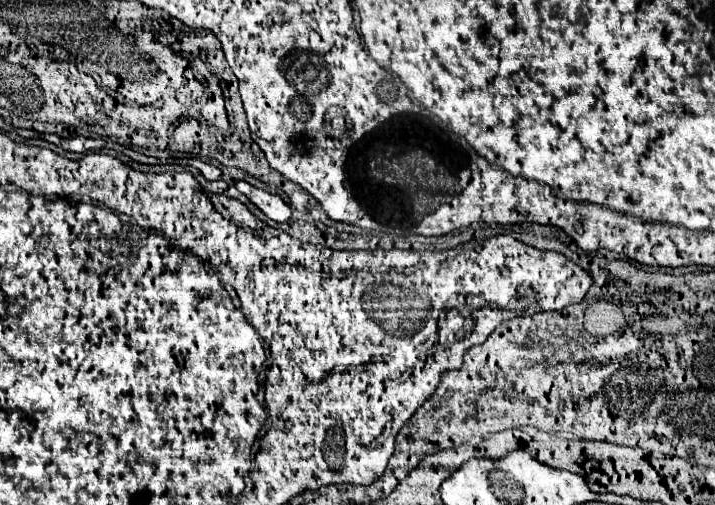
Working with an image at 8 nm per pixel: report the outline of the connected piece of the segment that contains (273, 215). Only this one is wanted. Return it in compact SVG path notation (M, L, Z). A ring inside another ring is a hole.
M237 182L237 190L241 194L245 194L267 218L271 218L275 222L287 222L291 218L291 208L289 208L289 204L283 202L281 196L259 190L247 182Z

